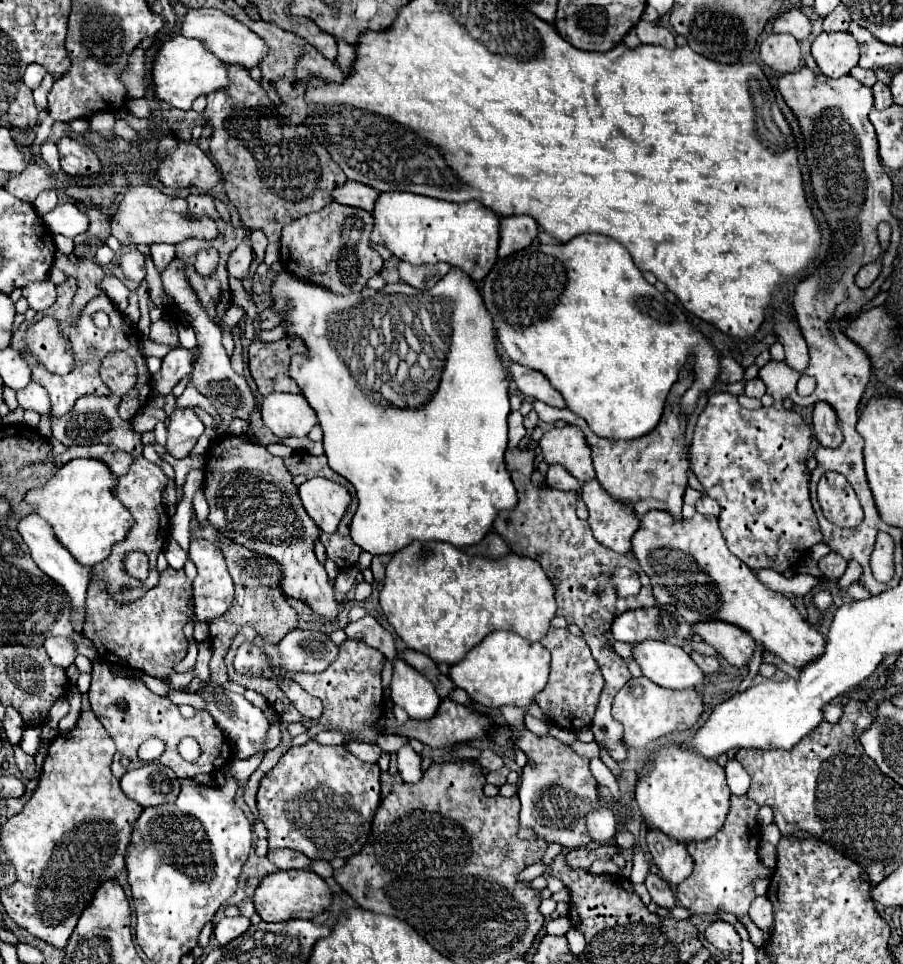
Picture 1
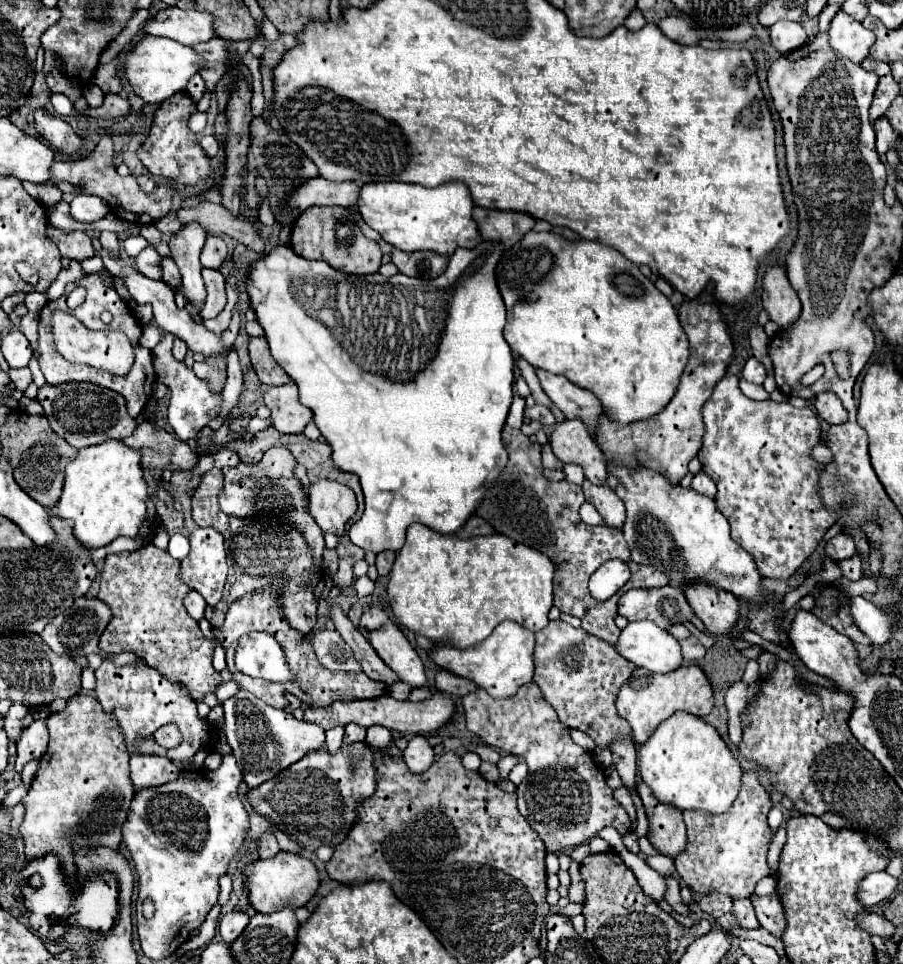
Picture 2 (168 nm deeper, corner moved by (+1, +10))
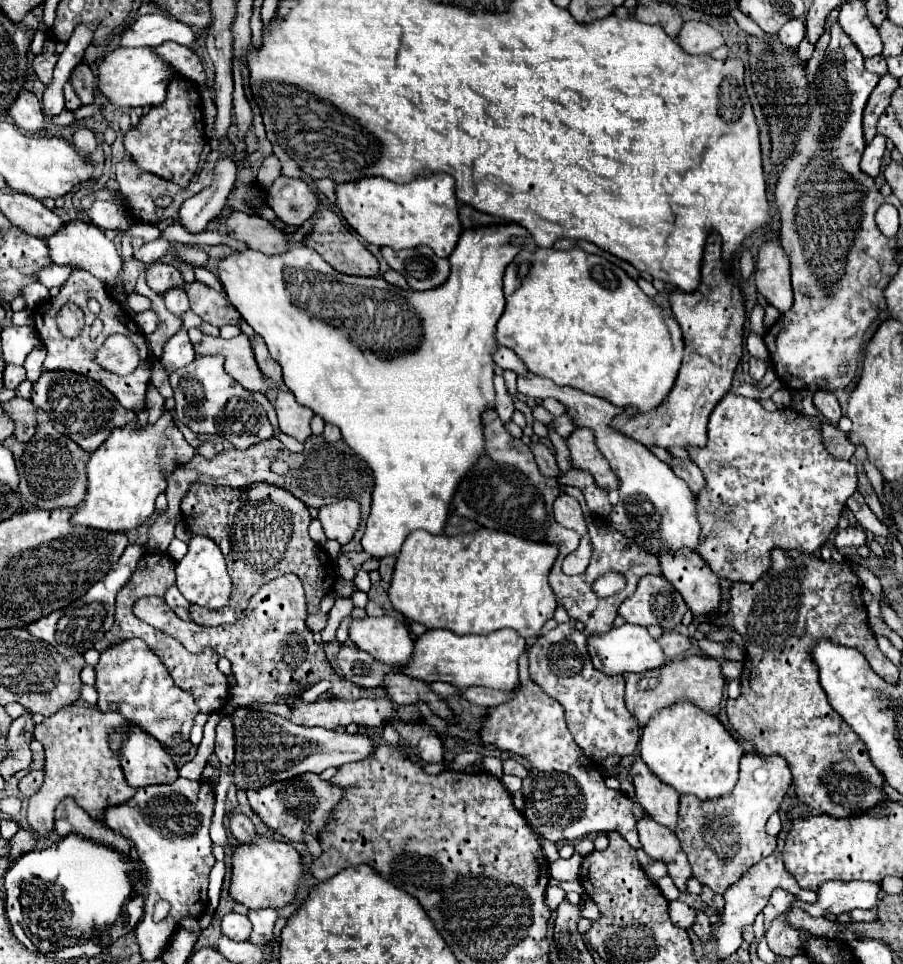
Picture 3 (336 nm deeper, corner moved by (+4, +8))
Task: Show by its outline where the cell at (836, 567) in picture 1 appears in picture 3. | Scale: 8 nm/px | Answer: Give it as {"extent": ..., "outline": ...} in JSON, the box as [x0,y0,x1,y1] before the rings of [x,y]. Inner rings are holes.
{"extent":[834,528,866,550],"outline":[[[844,528],[836,534],[834,538],[834,546],[840,550],[840,548],[848,548],[848,546],[862,546],[866,544],[866,532],[862,528]]]}

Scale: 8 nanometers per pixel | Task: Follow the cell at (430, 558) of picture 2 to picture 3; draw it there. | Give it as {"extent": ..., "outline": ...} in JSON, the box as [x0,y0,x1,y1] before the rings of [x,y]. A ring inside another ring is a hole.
{"extent":[388,528,558,638],"outline":[[[480,528],[470,534],[446,536],[414,530],[408,534],[402,552],[398,554],[392,584],[388,590],[392,606],[408,620],[420,622],[426,628],[446,628],[458,636],[464,634],[490,634],[500,628],[514,628],[524,638],[534,638],[544,622],[554,616],[556,598],[548,584],[548,574],[558,556],[558,548],[550,544],[534,544],[494,530]]]}

